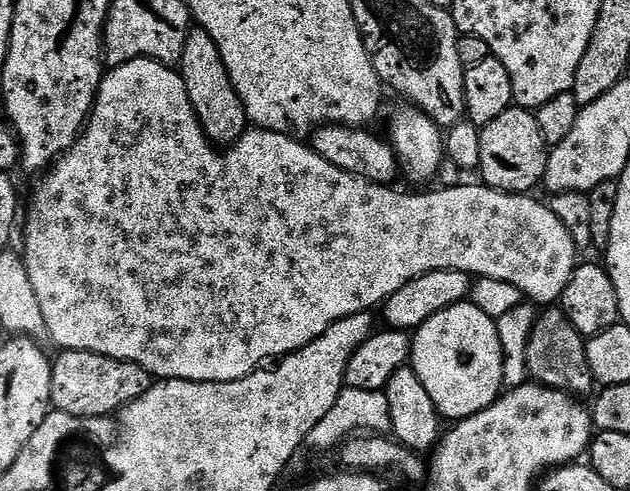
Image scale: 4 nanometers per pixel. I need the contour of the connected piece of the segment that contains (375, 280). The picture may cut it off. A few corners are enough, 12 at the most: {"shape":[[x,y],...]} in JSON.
{"shape":[[172,65],[104,75],[21,255],[59,350],[233,382],[461,270],[551,306],[577,245],[424,196]]}

